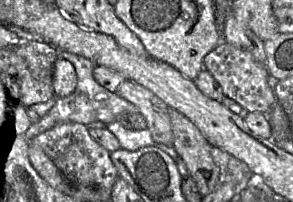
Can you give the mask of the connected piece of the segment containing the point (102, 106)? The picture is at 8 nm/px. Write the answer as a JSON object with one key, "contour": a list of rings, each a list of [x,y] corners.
{"contour":[[[58,51],[58,57],[69,61],[74,66],[78,80],[76,89],[69,96],[57,97],[55,106],[33,126],[33,131],[24,137],[27,142],[32,140],[34,145],[36,136],[59,123],[80,123],[86,126],[108,125],[116,121],[124,112],[140,112],[135,105],[98,84],[93,77],[95,64],[92,61],[66,51]]]}

